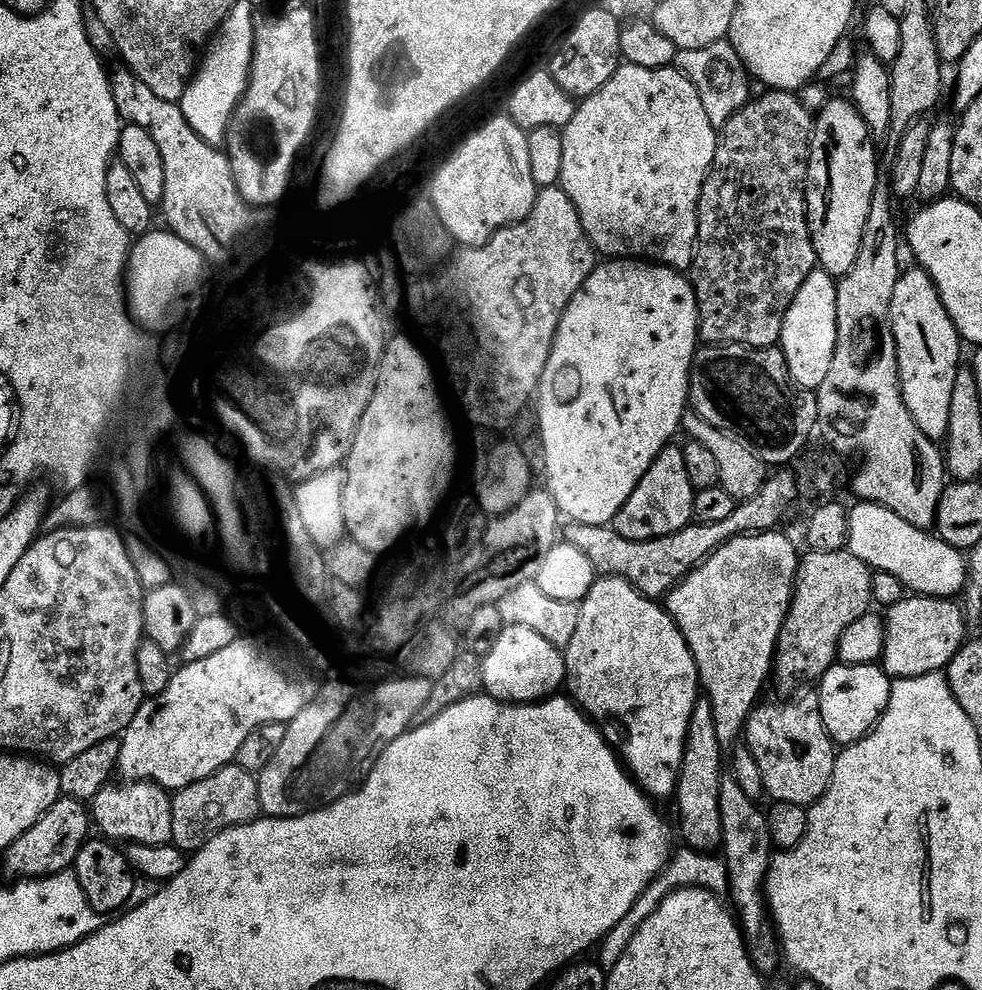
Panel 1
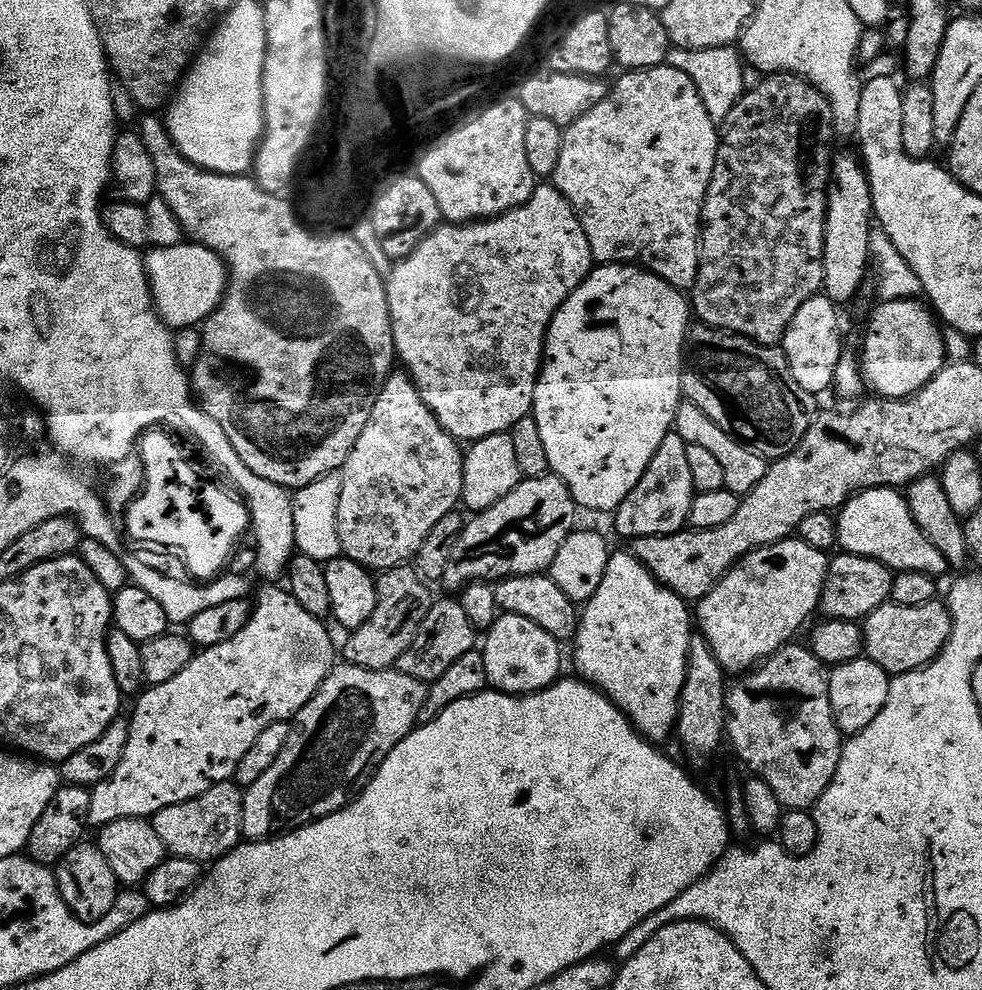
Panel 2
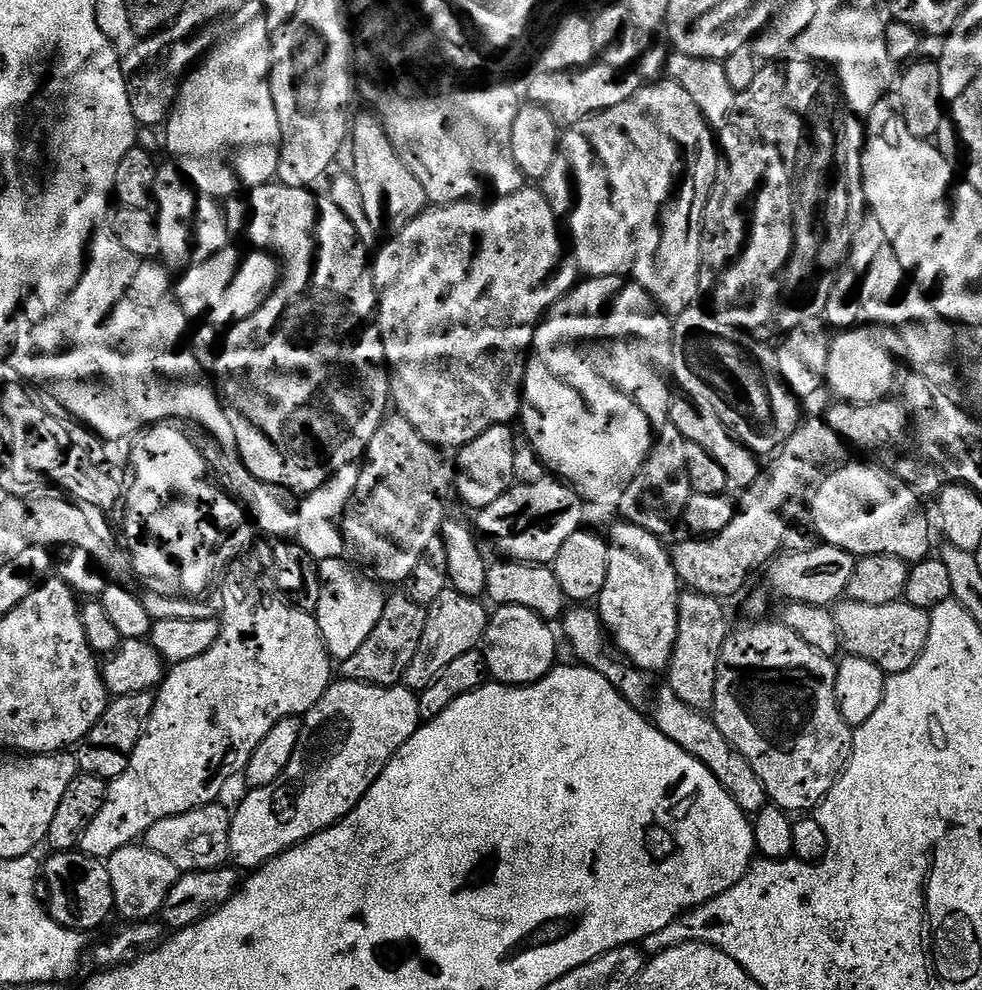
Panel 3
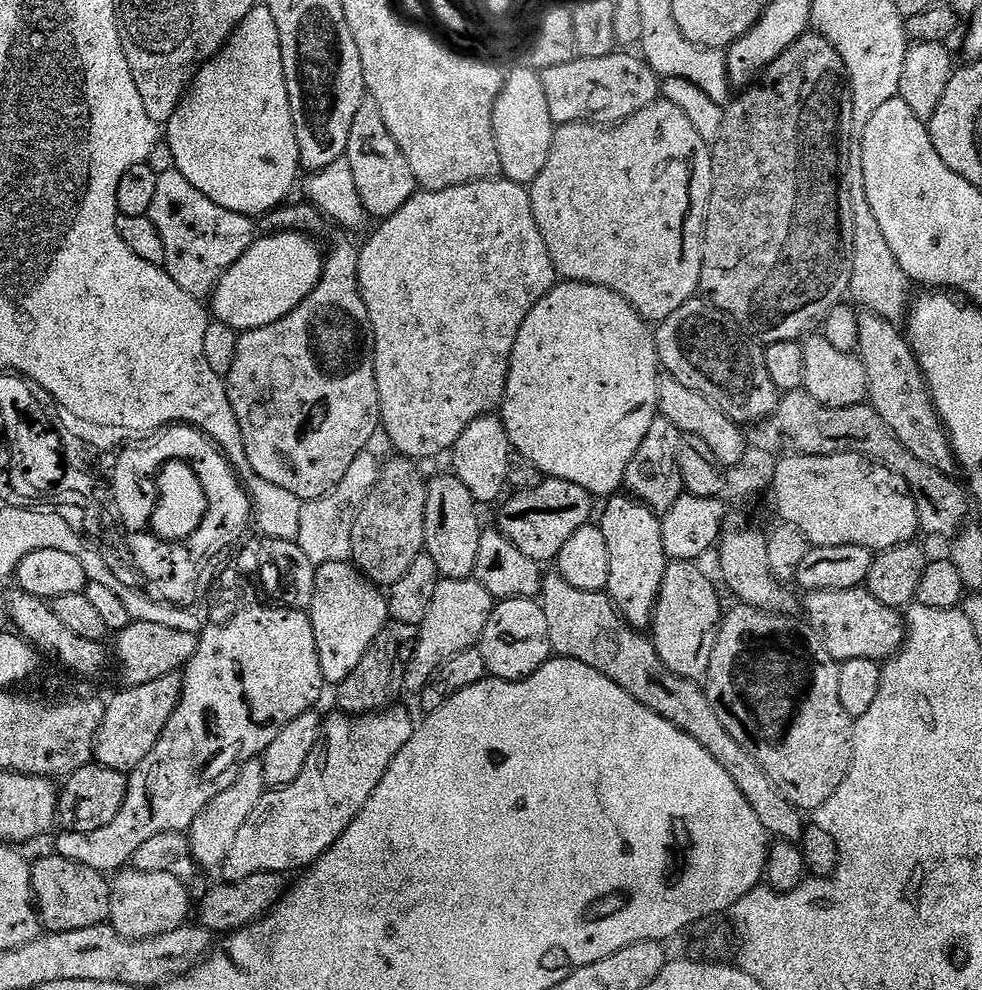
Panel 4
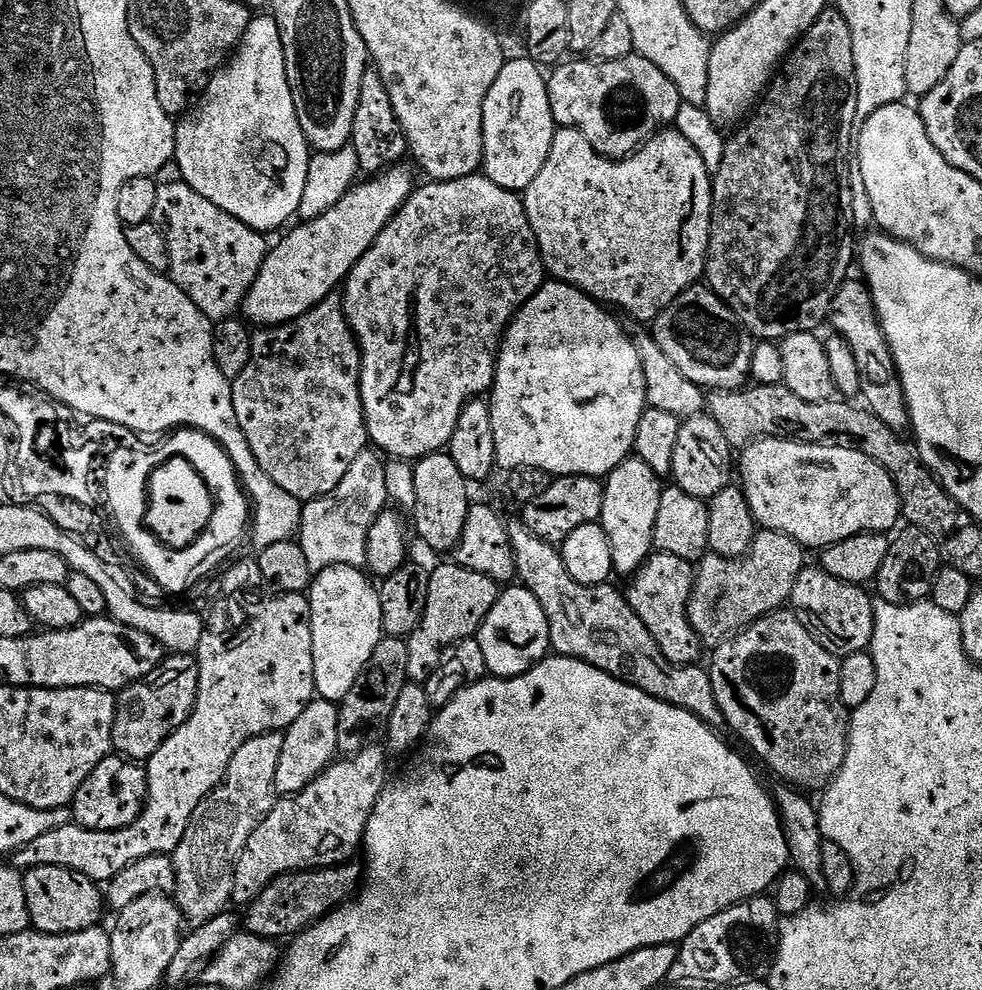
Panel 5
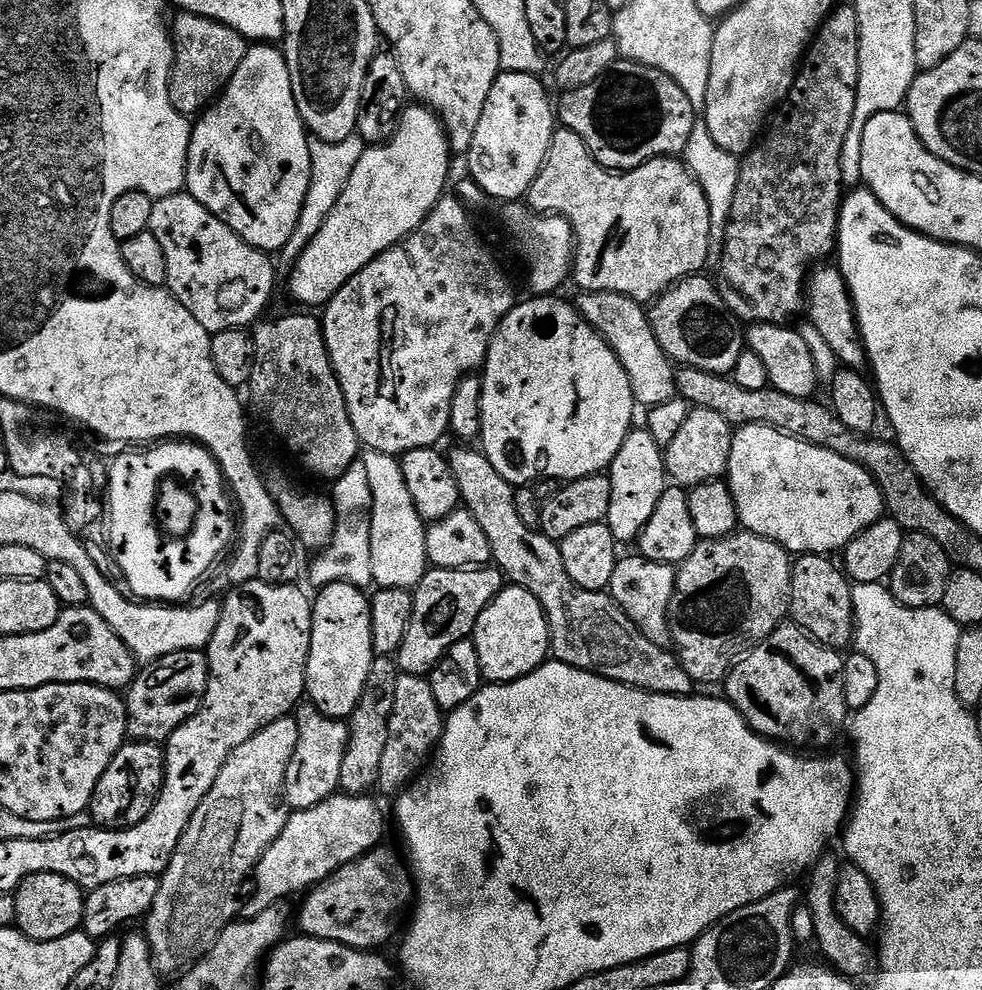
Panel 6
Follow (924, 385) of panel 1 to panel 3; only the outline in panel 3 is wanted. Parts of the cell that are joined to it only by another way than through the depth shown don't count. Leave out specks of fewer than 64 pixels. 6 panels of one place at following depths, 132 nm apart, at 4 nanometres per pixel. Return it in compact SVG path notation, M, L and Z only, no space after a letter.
M857 326L837 331L828 345L830 358L826 358L824 375L827 391L832 391L837 401L857 406L889 399L898 384L896 351L901 348L900 336L892 328Z

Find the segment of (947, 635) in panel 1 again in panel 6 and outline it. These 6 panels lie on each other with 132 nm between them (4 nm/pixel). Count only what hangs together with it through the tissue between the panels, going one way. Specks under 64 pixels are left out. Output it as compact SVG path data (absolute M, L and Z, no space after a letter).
M800 554L795 557L792 565L792 597L788 603L791 623L797 624L803 632L808 633L813 640L826 645L827 648L844 650L854 640L854 602L852 601L852 584L839 567L831 564L824 554Z

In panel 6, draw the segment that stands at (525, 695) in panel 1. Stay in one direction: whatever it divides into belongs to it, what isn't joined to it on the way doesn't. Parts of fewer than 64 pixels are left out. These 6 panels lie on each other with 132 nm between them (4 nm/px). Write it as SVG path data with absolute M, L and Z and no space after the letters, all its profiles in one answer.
M505 586L482 610L471 639L476 641L478 662L482 662L482 674L488 684L512 684L550 656L548 619L538 598L525 588Z

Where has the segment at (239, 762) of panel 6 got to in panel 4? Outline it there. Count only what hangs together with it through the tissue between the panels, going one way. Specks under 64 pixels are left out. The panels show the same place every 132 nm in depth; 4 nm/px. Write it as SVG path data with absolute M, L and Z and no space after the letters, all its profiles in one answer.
M260 758L246 762L238 778L234 778L234 783L226 786L226 790L222 790L218 798L210 798L210 802L202 806L202 814L194 818L186 835L192 847L192 857L201 869L219 869L223 865L226 854L230 854L230 846L234 846L234 841L238 838L238 830L242 830L242 825L246 818L250 818L254 806L258 806L258 802L264 797L266 785L262 774L263 765L263 759Z

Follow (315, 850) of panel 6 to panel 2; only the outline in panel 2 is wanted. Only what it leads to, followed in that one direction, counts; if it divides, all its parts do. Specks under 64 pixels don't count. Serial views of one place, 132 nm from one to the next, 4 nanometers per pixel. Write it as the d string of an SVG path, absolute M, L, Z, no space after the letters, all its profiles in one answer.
M347 662L337 663L314 698L310 698L310 702L306 702L306 706L294 718L290 742L286 742L286 750L278 754L278 762L274 762L274 766L270 766L270 770L266 770L258 782L246 789L243 835L252 842L266 840L342 811L372 781L382 762L386 762L390 750L394 750L398 742L402 742L418 727L418 714L422 714L427 697L428 688L421 680L410 678L398 670L379 672Z

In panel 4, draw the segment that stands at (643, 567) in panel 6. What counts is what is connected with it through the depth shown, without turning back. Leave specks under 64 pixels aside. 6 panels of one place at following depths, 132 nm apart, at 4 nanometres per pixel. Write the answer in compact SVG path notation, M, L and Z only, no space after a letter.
M695 560L669 563L650 625L652 645L658 650L658 658L666 662L666 670L674 670L674 674L697 682L703 681L710 670L710 654L714 654L714 642L722 619L717 581L712 581L700 566Z

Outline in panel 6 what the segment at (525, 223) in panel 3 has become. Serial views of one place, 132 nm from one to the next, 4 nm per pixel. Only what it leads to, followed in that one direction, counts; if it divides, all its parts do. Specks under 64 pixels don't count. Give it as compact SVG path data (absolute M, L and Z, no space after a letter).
M445 194L436 203L436 208L414 230L409 234L407 240L396 247L386 250L370 266L358 270L329 304L323 305L322 323L324 326L324 337L326 348L330 354L330 360L336 371L338 382L342 386L342 394L346 398L346 410L350 410L350 422L354 422L354 430L358 434L361 445L365 449L382 454L390 454L397 458L403 458L410 450L422 450L423 448L436 448L439 440L449 435L450 429L450 402L454 402L454 390L459 386L460 381L466 376L471 376L477 370L483 369L484 359L488 353L488 347L492 341L492 335L498 330L498 326L510 314L510 310L516 307L518 297L508 281L506 273L500 269L498 261L492 257L490 249L484 245L482 237L476 233L476 224L472 221L469 205L452 194Z

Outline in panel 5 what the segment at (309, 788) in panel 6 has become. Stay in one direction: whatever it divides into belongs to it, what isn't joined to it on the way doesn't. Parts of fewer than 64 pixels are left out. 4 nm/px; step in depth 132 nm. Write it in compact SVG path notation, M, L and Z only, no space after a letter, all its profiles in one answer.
M313 698L306 710L302 710L302 714L294 718L294 722L284 732L282 758L278 758L278 770L274 773L277 797L293 796L306 790L306 786L310 786L314 778L321 776L334 763L338 756L336 747L339 721L339 707L331 700L319 698Z

